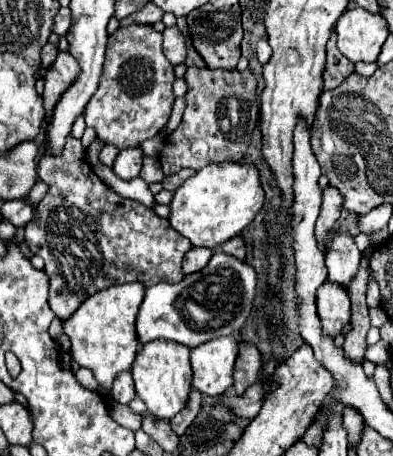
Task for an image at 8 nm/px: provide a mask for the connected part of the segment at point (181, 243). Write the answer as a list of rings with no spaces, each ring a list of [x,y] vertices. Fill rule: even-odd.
[[[67,136],[67,142],[65,142],[63,152],[57,154],[57,156],[45,152],[45,154],[41,156],[41,160],[39,160],[39,178],[41,178],[45,184],[49,184],[49,190],[47,190],[45,198],[39,202],[39,206],[35,208],[33,220],[25,226],[25,240],[27,240],[27,246],[31,248],[31,252],[37,254],[37,256],[41,256],[41,258],[45,260],[45,272],[47,272],[49,278],[51,278],[49,306],[51,306],[51,310],[53,310],[61,320],[67,320],[67,318],[77,310],[77,306],[83,304],[83,302],[85,302],[89,296],[93,296],[95,292],[105,290],[105,288],[115,286],[115,284],[125,284],[125,282],[135,282],[135,280],[139,280],[139,282],[143,282],[145,286],[153,286],[153,284],[157,284],[159,280],[161,280],[161,282],[179,282],[179,280],[183,280],[181,260],[183,260],[185,252],[191,250],[191,242],[187,242],[187,238],[183,238],[177,230],[171,230],[169,220],[157,216],[151,208],[145,208],[143,204],[139,204],[139,202],[135,202],[135,200],[129,200],[129,198],[119,196],[111,186],[107,186],[107,184],[91,170],[91,166],[87,164],[87,160],[85,160],[85,150],[83,150],[79,138]]]

